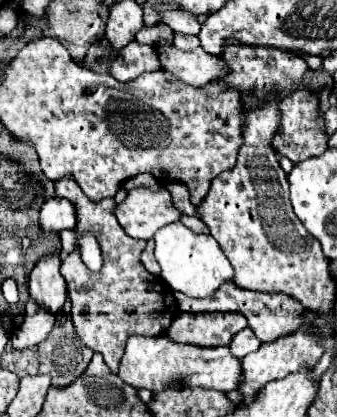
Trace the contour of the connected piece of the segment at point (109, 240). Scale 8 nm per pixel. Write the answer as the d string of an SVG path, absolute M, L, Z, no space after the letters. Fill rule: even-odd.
M64 178L56 182L56 196L66 198L76 208L76 232L78 234L94 234L104 256L104 266L98 272L92 272L86 268L86 264L80 260L80 250L74 248L68 256L62 260L62 276L68 284L68 296L72 302L70 318L74 324L76 336L92 350L100 352L104 356L106 366L116 374L120 358L126 348L126 340L132 334L140 336L162 336L168 332L168 324L174 320L176 300L172 290L162 284L156 286L158 280L148 278L148 272L140 264L140 254L146 248L146 242L132 240L128 236L118 220L116 220L116 202L100 200L92 202L84 196L80 186L72 178ZM144 274L144 278L142 278ZM142 278L142 280L140 280Z

